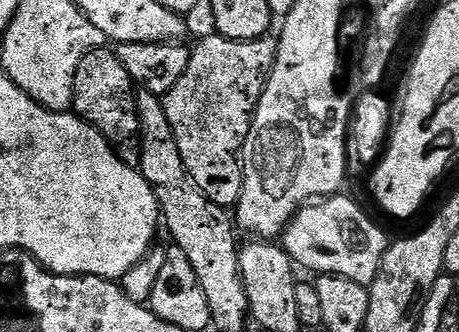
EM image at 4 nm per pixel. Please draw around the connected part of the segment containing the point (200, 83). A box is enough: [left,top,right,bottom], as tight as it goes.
[164,34,277,210]

